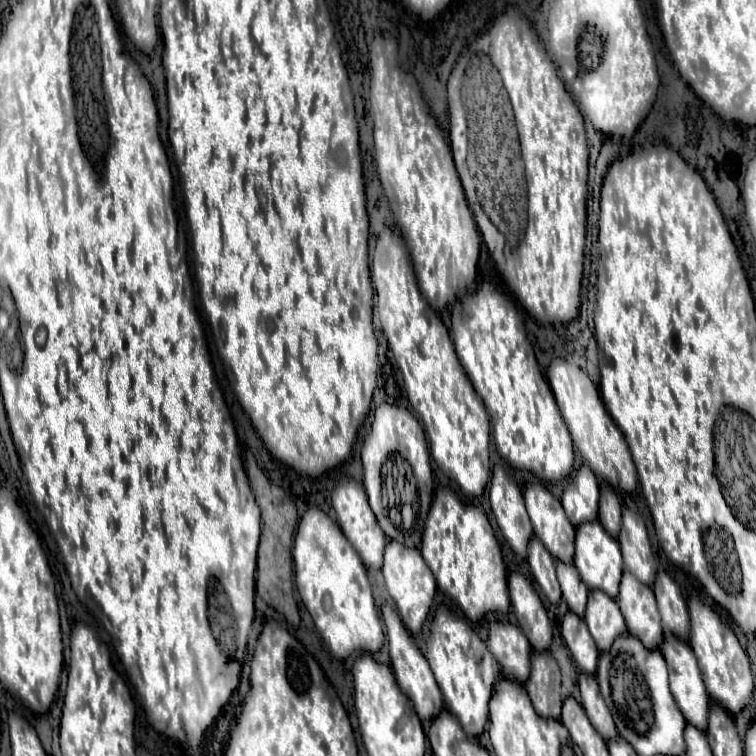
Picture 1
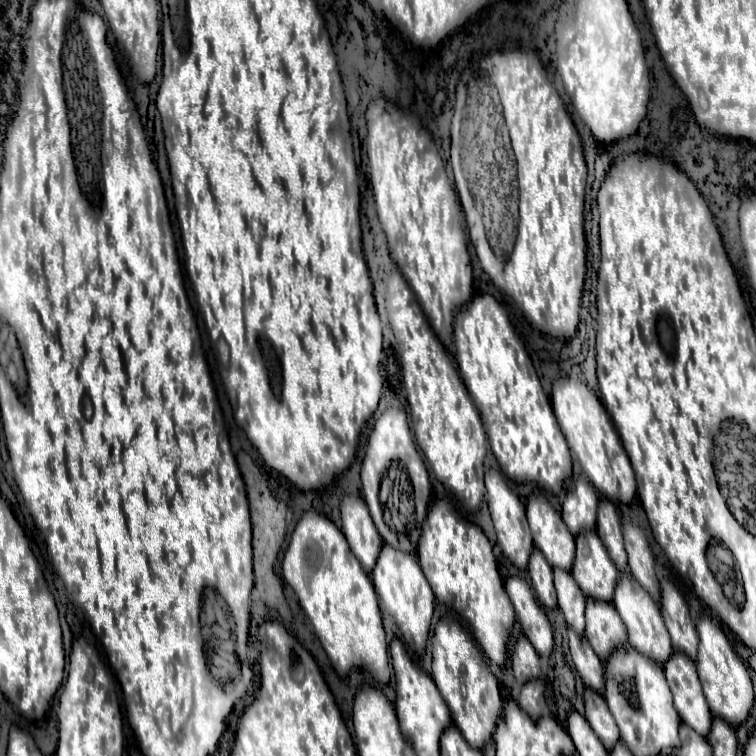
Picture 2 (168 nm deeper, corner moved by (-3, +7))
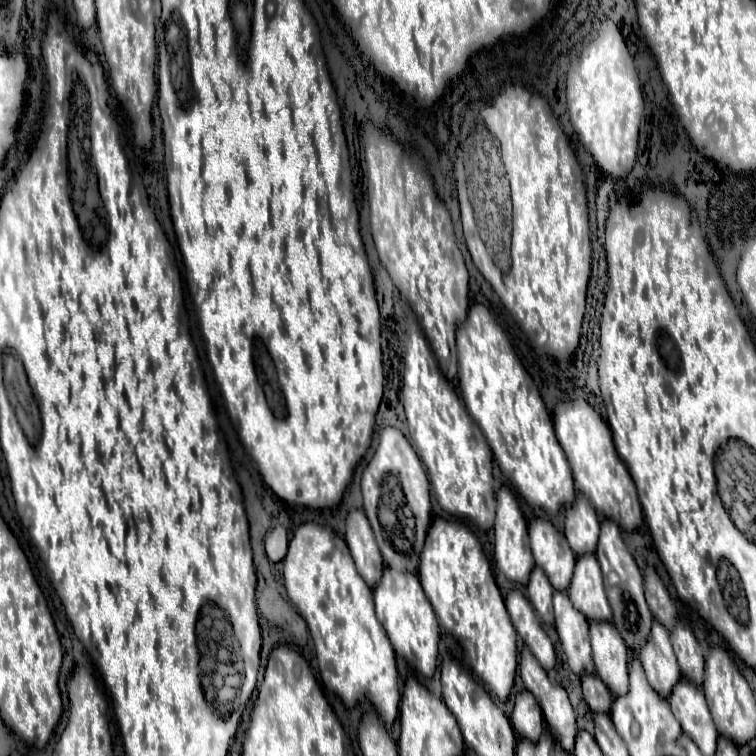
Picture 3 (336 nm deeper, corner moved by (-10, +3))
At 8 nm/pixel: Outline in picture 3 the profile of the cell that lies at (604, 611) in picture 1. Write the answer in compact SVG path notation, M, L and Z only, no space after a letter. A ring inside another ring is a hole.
M599 620L589 622L589 634L597 674L613 694L625 694L629 686L627 668L631 650L627 648L627 644L623 644L623 636L619 636L615 624Z

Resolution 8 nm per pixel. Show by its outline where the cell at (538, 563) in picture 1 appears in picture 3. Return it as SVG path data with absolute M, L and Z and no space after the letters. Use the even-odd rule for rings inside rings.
M535 568L531 572L529 584L527 584L527 596L537 612L537 616L545 622L545 624L553 624L555 616L551 612L551 596L553 596L555 588L551 588L551 584L547 584L547 576L543 576L541 568Z

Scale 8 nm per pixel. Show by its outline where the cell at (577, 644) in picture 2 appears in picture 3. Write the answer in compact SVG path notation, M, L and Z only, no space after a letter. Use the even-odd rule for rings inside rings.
M583 672L581 686L583 686L583 698L589 704L591 712L609 712L611 710L613 694L607 688L607 684L599 678L597 672L595 674Z

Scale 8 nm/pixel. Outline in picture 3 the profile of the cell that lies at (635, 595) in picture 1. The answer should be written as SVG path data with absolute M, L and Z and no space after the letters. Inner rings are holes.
M653 618L651 636L635 654L645 668L649 684L661 696L669 696L673 686L679 682L681 672L679 672L679 664L669 640L669 630L663 628L663 624L659 624L657 618Z

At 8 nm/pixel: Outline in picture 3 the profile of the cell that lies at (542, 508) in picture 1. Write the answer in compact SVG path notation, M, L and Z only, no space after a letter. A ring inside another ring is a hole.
M547 518L529 522L529 540L535 564L543 568L555 590L567 590L575 568L575 552L567 548L565 536Z

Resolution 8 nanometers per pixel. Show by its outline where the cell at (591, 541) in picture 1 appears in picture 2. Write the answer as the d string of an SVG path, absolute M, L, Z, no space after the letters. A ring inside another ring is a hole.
M594 530L584 532L584 536L576 538L576 558L572 566L572 576L584 596L602 602L612 602L618 570Z

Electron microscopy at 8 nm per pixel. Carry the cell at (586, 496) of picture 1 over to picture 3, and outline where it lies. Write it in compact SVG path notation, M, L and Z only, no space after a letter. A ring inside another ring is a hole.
M577 496L571 506L565 508L565 538L577 556L593 552L599 540L599 518L595 508Z

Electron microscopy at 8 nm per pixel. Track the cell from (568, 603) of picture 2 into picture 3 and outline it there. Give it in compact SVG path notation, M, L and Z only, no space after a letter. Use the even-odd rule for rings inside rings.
M555 592L553 604L555 604L555 626L571 670L577 674L581 674L583 670L593 672L595 666L591 656L587 618L571 604L567 592Z

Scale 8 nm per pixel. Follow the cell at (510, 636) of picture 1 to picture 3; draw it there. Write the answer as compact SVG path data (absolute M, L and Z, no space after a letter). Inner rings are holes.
M527 646L521 650L519 674L523 678L523 686L529 692L533 692L537 702L541 704L547 730L563 746L565 752L571 752L575 746L577 724L575 724L575 714L567 692L559 684L555 686L549 680L547 672L535 660L535 656L531 656L531 650Z

